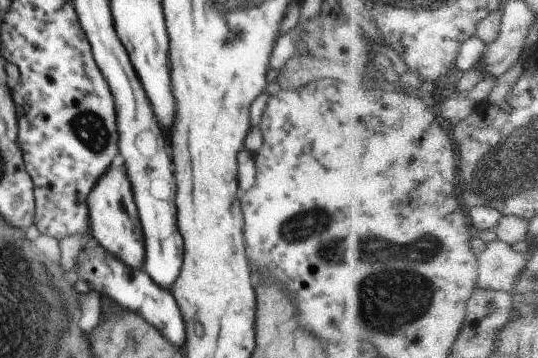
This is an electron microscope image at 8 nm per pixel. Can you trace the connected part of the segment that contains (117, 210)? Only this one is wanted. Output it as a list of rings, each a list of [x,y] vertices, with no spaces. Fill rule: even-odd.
[[[119,168],[106,170],[95,183],[94,189],[88,194],[87,206],[89,232],[94,237],[94,242],[101,245],[107,252],[115,254],[127,266],[139,268],[143,262],[143,254],[145,254],[143,230],[141,230],[141,222],[139,222],[139,214],[133,202],[133,192],[131,192],[127,174]]]

